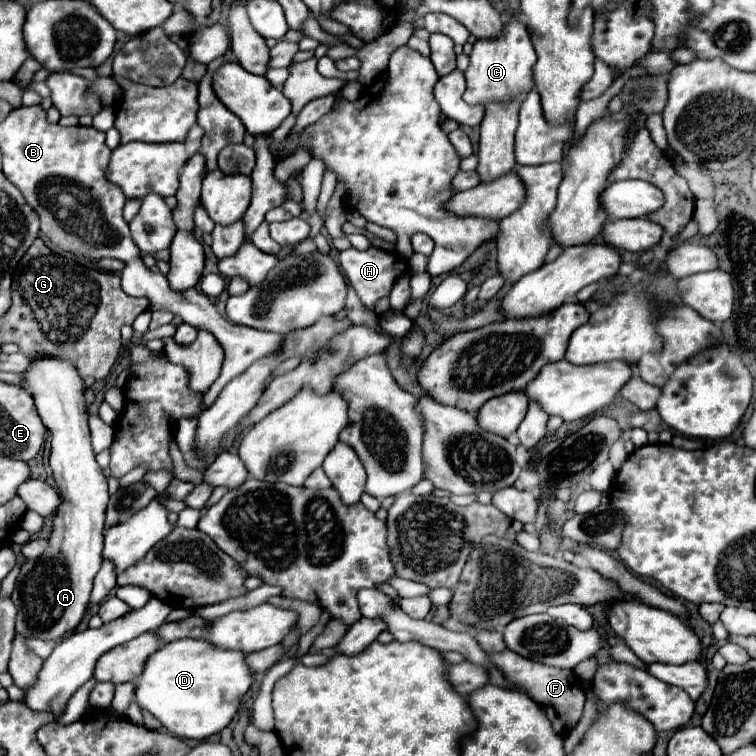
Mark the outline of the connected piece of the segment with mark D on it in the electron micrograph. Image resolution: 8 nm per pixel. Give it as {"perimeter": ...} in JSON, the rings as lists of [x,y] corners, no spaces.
{"perimeter":[[[175,640],[169,644],[163,644],[155,654],[151,654],[145,660],[143,672],[139,674],[135,684],[135,700],[137,704],[147,710],[151,716],[155,716],[161,726],[179,738],[193,738],[193,740],[205,740],[211,734],[221,732],[237,714],[237,708],[241,704],[243,694],[253,684],[253,678],[249,674],[249,668],[245,666],[245,654],[237,650],[217,650],[209,646],[205,640]]]}

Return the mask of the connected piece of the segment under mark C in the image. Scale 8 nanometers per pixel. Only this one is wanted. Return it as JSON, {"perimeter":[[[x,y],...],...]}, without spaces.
{"perimeter":[[[511,14],[511,18],[505,22],[501,30],[501,36],[481,38],[473,44],[473,50],[469,54],[469,68],[465,70],[467,90],[463,94],[463,100],[467,104],[487,104],[495,100],[505,102],[519,92],[529,92],[533,88],[531,68],[535,60],[537,60],[537,54],[529,40],[527,26],[519,16]]]}

